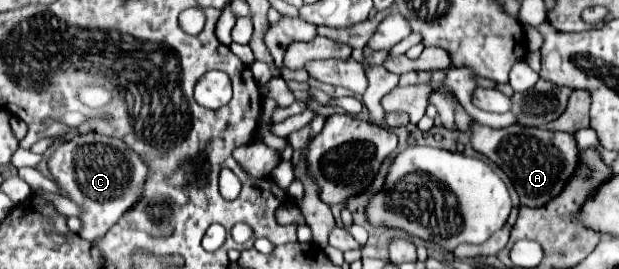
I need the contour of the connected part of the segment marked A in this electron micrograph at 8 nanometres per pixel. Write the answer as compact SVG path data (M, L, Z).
M475 123L471 143L475 151L489 157L511 179L521 207L547 205L551 197L557 197L561 193L563 185L567 185L567 177L571 177L571 173L575 173L575 165L579 165L579 147L575 145L573 133L521 125L493 129Z

